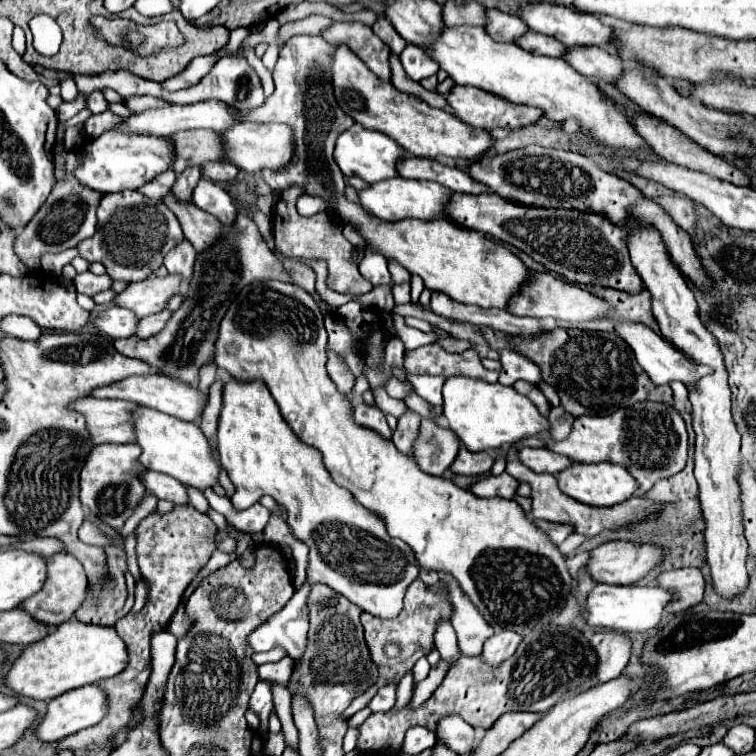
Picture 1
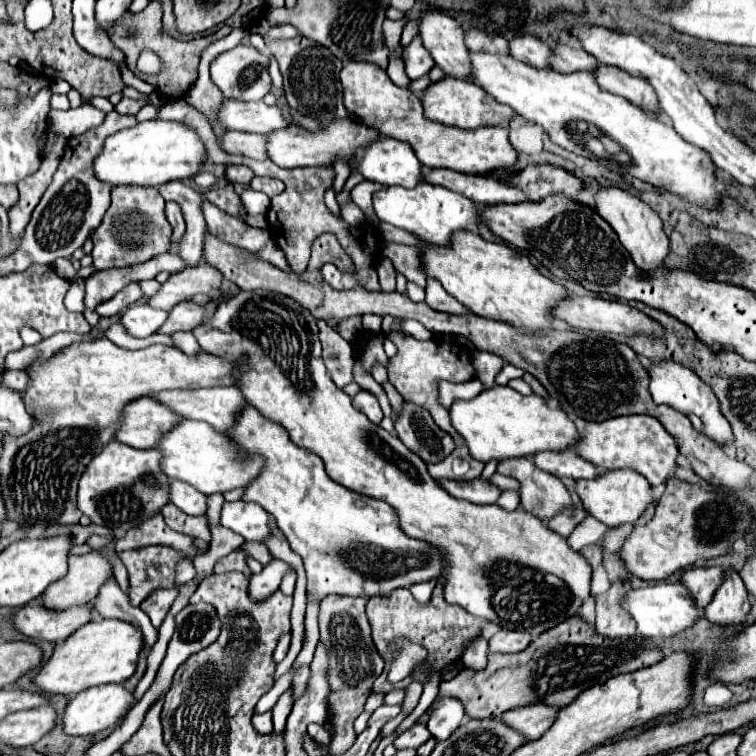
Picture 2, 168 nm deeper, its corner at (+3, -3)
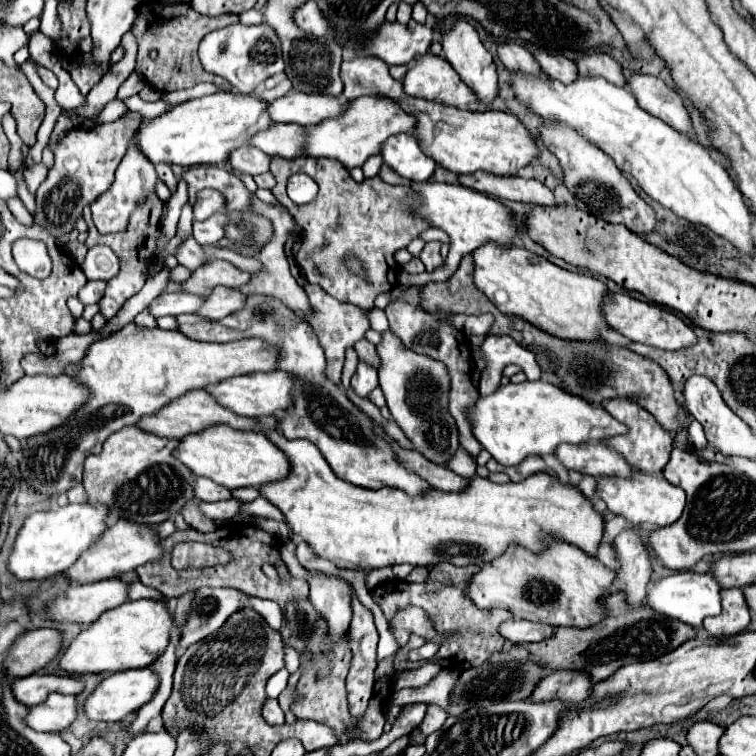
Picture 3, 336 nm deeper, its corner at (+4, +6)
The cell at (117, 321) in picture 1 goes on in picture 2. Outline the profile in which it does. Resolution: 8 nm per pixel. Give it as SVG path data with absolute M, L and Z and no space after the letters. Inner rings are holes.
M136 304L136 306L130 306L124 312L124 316L120 318L120 322L126 326L126 330L132 336L146 338L146 336L154 334L164 324L164 320L168 318L168 314L170 312L156 310L156 308L144 306L144 304Z

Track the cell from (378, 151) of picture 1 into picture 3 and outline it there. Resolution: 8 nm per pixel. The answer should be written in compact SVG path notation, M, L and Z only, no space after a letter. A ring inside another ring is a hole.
M411 131L391 135L381 145L381 157L383 157L383 163L389 165L395 173L415 183L427 181L437 167L435 161L419 149L417 139Z

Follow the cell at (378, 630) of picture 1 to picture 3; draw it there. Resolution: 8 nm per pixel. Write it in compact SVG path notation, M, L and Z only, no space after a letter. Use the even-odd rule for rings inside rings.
M439 563L431 569L429 581L427 583L407 583L401 579L393 579L383 587L377 587L371 591L373 599L379 603L383 615L387 621L393 619L393 613L407 605L417 605L423 607L431 619L435 619L435 631L437 633L449 633L445 641L441 641L441 647L437 651L437 659L451 659L451 661L469 661L475 667L483 665L493 657L493 653L499 653L503 649L505 639L499 635L497 627L499 623L507 621L511 613L505 609L477 609L463 597L463 589L467 587L467 581L471 579L473 573L477 573L477 565L467 565L467 567L455 567L451 563Z

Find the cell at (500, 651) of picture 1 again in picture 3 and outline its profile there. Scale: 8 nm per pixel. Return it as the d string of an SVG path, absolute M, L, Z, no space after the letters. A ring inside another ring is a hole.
M507 619L505 623L499 625L499 633L515 643L533 643L533 641L543 641L547 637L551 637L553 627L543 625L543 623L535 623L535 621L523 621L523 619Z

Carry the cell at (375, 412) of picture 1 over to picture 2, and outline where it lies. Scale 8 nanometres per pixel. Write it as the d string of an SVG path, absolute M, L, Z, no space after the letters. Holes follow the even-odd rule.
M360 390L360 392L352 398L352 406L354 406L356 410L364 412L372 424L380 424L380 420L382 420L382 410L380 410L378 398L376 398L374 394L368 394L366 390Z

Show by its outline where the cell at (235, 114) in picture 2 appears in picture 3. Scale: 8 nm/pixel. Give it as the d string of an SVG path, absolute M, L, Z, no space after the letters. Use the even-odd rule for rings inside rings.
M295 93L285 95L267 105L267 113L275 123L297 123L297 125L317 125L325 117L337 117L343 111L343 105L349 101L327 95L307 95Z

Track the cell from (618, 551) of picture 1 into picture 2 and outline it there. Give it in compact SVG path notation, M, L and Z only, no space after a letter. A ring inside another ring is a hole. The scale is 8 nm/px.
M668 478L654 518L644 526L634 526L622 546L622 558L634 576L642 580L666 580L678 570L730 554L734 542L742 540L752 524L754 514L744 492L736 494L728 488L704 490L692 482Z

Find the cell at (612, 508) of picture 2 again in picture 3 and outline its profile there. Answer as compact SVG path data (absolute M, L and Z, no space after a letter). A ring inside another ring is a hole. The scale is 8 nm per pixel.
M641 471L631 473L631 477L627 479L625 477L599 477L595 491L607 503L613 515L625 517L631 525L637 525L637 523L651 523L657 527L671 525L681 517L683 507L685 507L685 493L681 487L671 485L663 477L647 475Z

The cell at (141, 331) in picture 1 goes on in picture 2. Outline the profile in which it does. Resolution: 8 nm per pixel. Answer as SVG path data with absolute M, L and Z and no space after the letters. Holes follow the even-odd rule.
M180 302L178 306L172 308L170 318L164 322L164 326L158 332L174 334L178 330L192 330L200 324L204 324L204 306L196 302Z

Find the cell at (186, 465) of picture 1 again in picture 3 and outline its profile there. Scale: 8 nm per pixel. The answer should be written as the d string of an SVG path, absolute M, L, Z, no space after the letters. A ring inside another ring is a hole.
M211 425L203 431L185 435L173 457L179 459L193 475L207 477L227 489L233 487L259 487L269 481L283 479L289 473L287 459L281 449L277 449L259 431L239 431L229 425Z

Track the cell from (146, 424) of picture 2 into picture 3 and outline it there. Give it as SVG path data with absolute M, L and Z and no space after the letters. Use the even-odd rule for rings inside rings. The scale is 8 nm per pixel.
M201 389L197 391L187 391L185 395L169 401L167 405L163 405L159 411L147 415L147 417L141 417L137 427L141 431L147 431L147 433L153 433L157 437L167 437L167 439L181 439L189 433L195 433L195 431L201 431L205 427L211 427L215 423L225 423L225 425L231 425L233 429L253 429L253 431L261 431L263 427L277 427L277 419L271 415L271 417L265 417L265 419L249 419L249 417L235 417L235 413L231 413L229 409L223 409L221 405L215 405L215 401L211 401L211 397L207 397L207 393L203 393Z

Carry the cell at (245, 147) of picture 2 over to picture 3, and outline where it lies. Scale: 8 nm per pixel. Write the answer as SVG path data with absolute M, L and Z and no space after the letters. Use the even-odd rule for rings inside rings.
M273 123L271 127L255 133L249 143L271 157L279 155L279 157L291 159L291 157L301 155L299 153L299 133L303 133L301 125Z

